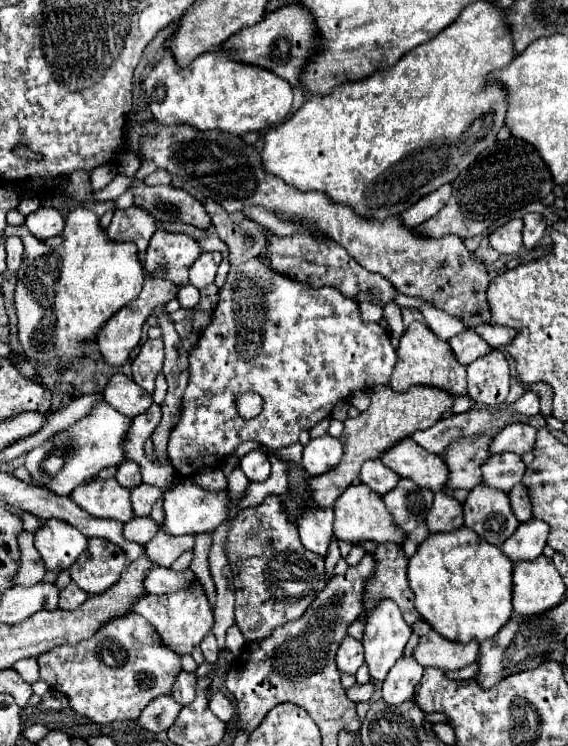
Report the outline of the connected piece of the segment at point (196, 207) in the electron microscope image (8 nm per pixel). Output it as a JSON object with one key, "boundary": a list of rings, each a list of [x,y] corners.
{"boundary":[[[133,180],[131,192],[135,194],[135,206],[147,210],[161,222],[185,222],[195,228],[209,230],[211,218],[203,204],[181,188],[173,186],[147,186],[143,180]]]}

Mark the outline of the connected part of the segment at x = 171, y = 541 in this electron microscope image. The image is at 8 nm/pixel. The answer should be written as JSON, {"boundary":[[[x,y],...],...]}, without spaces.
{"boundary":[[[159,532],[147,546],[145,554],[155,560],[161,566],[169,566],[173,560],[177,560],[183,552],[191,550],[195,544],[195,538],[191,534],[187,536],[169,536],[165,532]]]}

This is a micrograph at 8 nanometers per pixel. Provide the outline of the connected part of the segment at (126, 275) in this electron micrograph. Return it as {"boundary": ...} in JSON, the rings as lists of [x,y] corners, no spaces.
{"boundary":[[[89,208],[69,212],[63,230],[63,244],[55,250],[33,236],[23,236],[25,258],[17,272],[15,308],[17,308],[17,336],[27,358],[37,360],[43,368],[59,366],[63,362],[83,360],[85,342],[95,342],[103,324],[125,304],[135,300],[143,288],[143,268],[137,260],[137,248],[129,242],[113,242],[105,230],[99,228],[99,216]]]}

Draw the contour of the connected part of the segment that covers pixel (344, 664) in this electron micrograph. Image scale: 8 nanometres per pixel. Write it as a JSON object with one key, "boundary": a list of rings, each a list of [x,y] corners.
{"boundary":[[[351,636],[341,642],[337,650],[337,668],[345,674],[355,674],[363,664],[363,644]]]}

